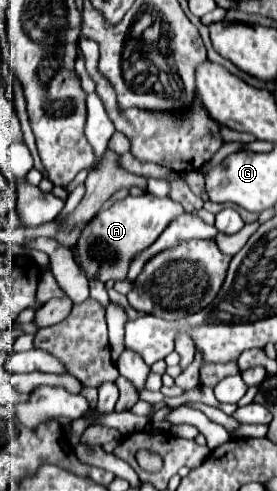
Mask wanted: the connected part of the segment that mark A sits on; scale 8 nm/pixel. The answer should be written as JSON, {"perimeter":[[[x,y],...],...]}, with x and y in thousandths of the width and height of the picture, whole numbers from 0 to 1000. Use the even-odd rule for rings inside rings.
{"perimeter":[[[513,393],[498,401],[448,401],[433,409],[419,409],[397,426],[383,430],[361,430],[318,458],[310,466],[296,470],[282,495],[274,495],[274,511],[289,515],[282,519],[282,536],[296,540],[310,564],[354,564],[361,572],[390,572],[390,568],[412,568],[412,572],[433,572],[433,568],[455,568],[455,556],[462,556],[462,540],[469,540],[469,527],[542,503],[570,483],[578,475],[635,446],[664,434],[657,418],[621,409],[614,401],[599,405],[578,405],[578,401],[556,401],[549,393]],[[375,536],[397,536],[397,560],[368,552],[368,540]]]}

